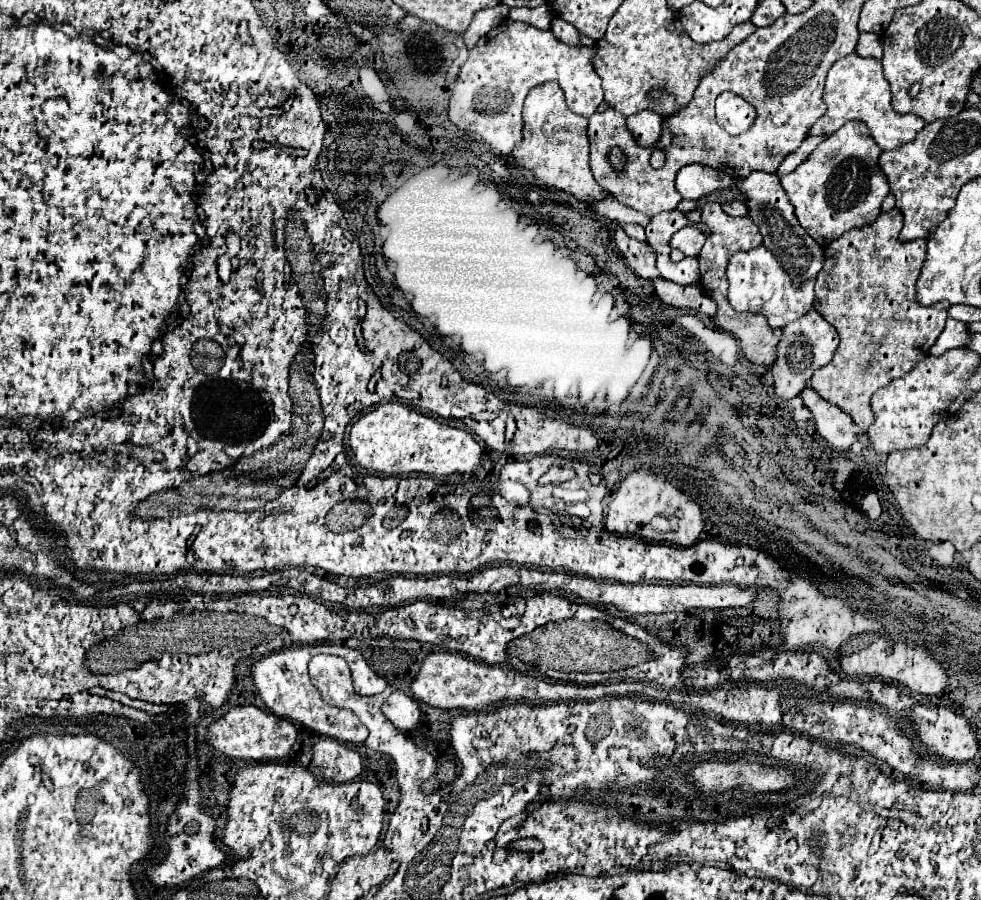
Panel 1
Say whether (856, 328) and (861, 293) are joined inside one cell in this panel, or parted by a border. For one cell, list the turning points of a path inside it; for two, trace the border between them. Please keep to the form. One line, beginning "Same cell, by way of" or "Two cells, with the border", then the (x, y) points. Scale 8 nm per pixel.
Same cell, by way of (856, 304)

